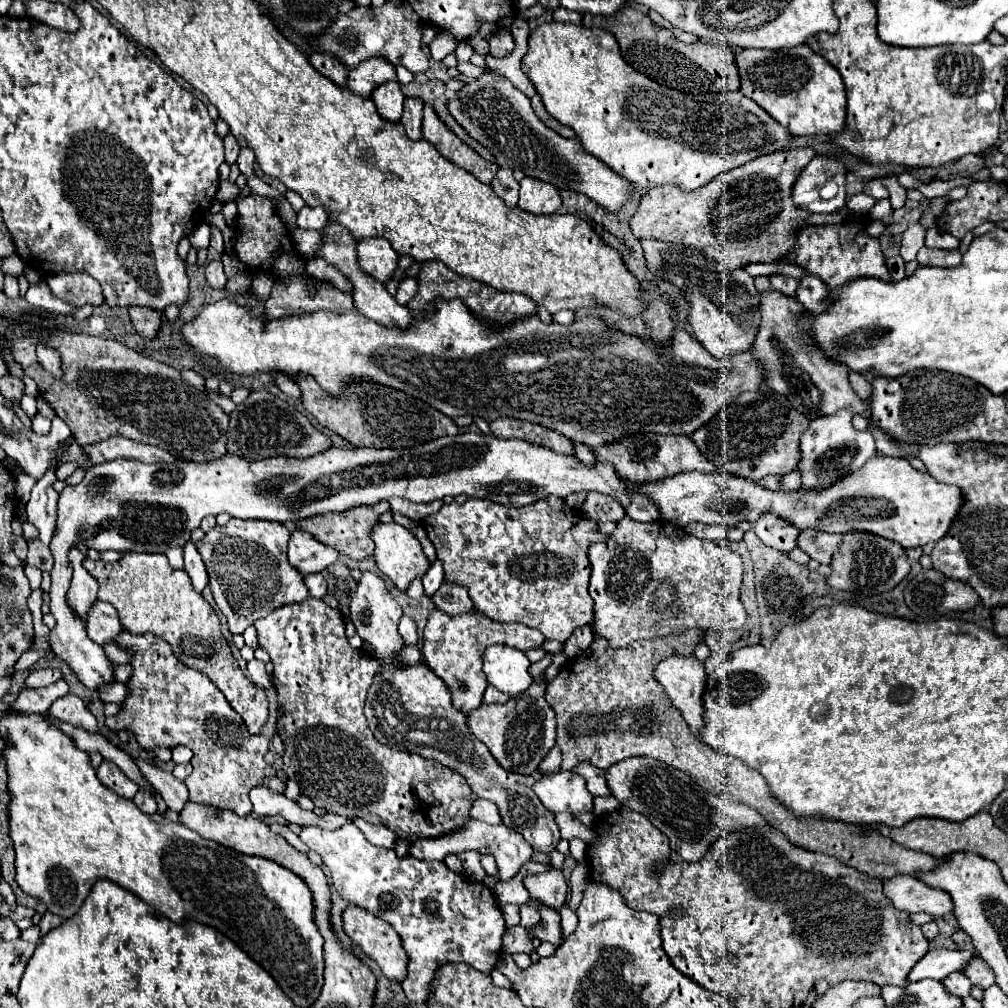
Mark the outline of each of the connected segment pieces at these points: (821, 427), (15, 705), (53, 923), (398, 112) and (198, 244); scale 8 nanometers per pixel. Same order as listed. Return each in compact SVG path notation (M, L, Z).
M840 410L836 414L820 416L810 422L808 430L800 440L802 460L798 464L798 472L802 474L802 488L826 488L828 484L832 484L832 480L838 480L840 476L862 468L864 462L876 452L874 436L868 430L856 430L852 426L852 414L852 410Z
M58 680L52 686L46 688L38 688L38 690L30 690L30 688L22 688L20 696L10 704L12 712L20 712L20 714L40 714L46 712L50 708L50 704L68 694L68 684L66 680Z
M46 912L46 914L42 916L40 924L38 924L38 926L40 926L40 934L44 936L44 934L46 934L46 932L50 932L52 928L56 928L60 922L62 922L62 920L60 920L58 916L54 916L52 912Z
M386 82L378 86L372 94L372 102L376 104L376 110L380 118L388 122L398 122L402 116L402 104L404 104L404 94L400 90L398 82Z
M200 224L200 226L188 236L188 240L190 240L190 244L192 244L196 250L208 248L208 244L210 244L210 228L208 228L206 224Z

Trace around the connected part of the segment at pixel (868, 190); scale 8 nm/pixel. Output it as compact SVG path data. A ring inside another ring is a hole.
M869 183L865 184L863 192L875 199L889 198L889 192L882 183Z

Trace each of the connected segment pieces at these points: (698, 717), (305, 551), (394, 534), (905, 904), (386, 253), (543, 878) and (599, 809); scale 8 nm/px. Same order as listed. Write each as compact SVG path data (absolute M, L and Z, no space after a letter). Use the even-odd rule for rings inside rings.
M672 656L672 658L666 658L662 660L656 670L654 670L658 682L664 686L664 690L668 692L672 704L676 704L676 708L680 708L684 720L688 722L692 734L702 742L702 728L704 728L704 702L702 702L702 696L704 696L704 688L706 688L706 672L704 672L704 666L694 658L694 656Z
M296 530L292 532L288 542L288 562L300 574L308 576L314 572L322 572L324 568L334 564L336 558L338 558L338 552L334 548L328 548L312 540L308 532L296 532Z
M378 522L376 526L372 526L370 536L376 544L374 558L378 568L400 590L408 590L410 582L416 576L424 576L424 572L428 570L430 562L426 560L420 542L408 528L396 522Z
M898 874L892 878L880 878L880 882L884 886L884 896L898 910L928 912L934 918L952 912L950 896L944 890L934 890L914 876Z
M364 238L356 242L356 260L362 272L370 274L378 282L386 284L396 270L398 254L394 248L388 244L388 240L382 238Z
M548 870L544 874L528 874L524 886L534 900L548 908L562 908L566 904L566 880L560 870Z
M598 796L594 800L594 814L596 816L602 816L602 814L608 814L612 810L616 810L616 806L620 806L620 802L614 798L614 796Z

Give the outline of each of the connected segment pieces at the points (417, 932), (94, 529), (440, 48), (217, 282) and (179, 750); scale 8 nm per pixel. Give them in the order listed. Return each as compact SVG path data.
M344 824L338 830L302 826L300 838L322 856L324 866L332 876L332 886L346 902L360 904L362 908L366 908L378 918L384 918L396 928L408 954L408 974L402 980L402 990L410 1002L428 1004L428 998L432 994L432 978L436 970L446 962L464 962L484 974L490 974L490 970L496 966L496 960L502 954L502 936L506 932L506 924L500 914L500 906L494 898L494 892L482 882L472 882L466 876L454 874L444 862L418 860L410 854L398 858L394 850L372 846L356 824Z
M460 432L456 436L442 436L442 438L436 438L432 442L426 442L422 446L416 446L416 448L404 448L404 450L390 450L390 448L384 448L384 450L374 450L374 448L348 448L348 450L340 450L340 448L330 448L330 450L324 450L320 454L314 454L314 456L308 456L308 458L288 458L288 456L276 456L276 458L260 458L260 460L244 460L240 456L236 456L234 452L226 452L224 456L216 458L216 460L210 460L210 462L174 462L174 464L142 464L140 460L126 460L126 458L116 458L112 462L104 462L104 464L98 464L98 466L92 466L84 480L76 486L66 486L60 494L60 500L58 500L58 522L56 522L56 532L54 532L54 538L50 542L50 550L52 550L52 556L56 560L54 564L54 570L50 572L52 576L52 588L50 588L50 612L52 616L56 618L56 628L50 632L50 646L52 650L56 652L56 656L60 656L72 670L74 674L78 676L78 680L98 692L104 684L112 684L114 682L114 668L112 668L112 662L108 660L108 656L104 654L104 650L94 644L88 634L86 634L86 626L80 618L76 618L74 612L70 612L68 604L66 604L66 592L68 592L68 584L70 584L70 578L72 578L72 566L70 566L70 560L68 556L64 556L72 546L78 546L78 544L84 544L88 548L94 548L98 552L106 552L106 550L120 550L120 552L128 552L128 550L136 550L136 552L166 552L168 548L172 546L184 546L188 540L190 540L190 534L192 530L196 530L202 522L204 516L212 514L212 516L218 516L222 512L234 516L234 518L258 518L258 520L274 520L274 522L296 522L296 520L302 520L302 518L308 518L308 516L316 516L320 512L344 512L348 508L354 508L354 506L364 506L364 504L376 504L380 500L386 500L390 496L400 496L400 498L406 498L406 500L412 500L412 502L432 502L432 500L438 500L438 498L444 498L444 496L458 496L458 494L466 494L470 498L486 498L486 500L492 500L496 504L504 504L504 506L514 506L514 508L522 508L522 506L528 506L528 504L534 504L538 500L544 500L548 496L558 496L558 498L566 498L568 494L574 494L574 492L600 492L600 494L606 494L606 496L612 496L616 498L624 508L630 504L630 496L632 492L626 490L626 482L630 480L622 480L620 474L616 472L616 468L608 462L594 462L594 466L586 466L582 464L576 456L568 456L568 454L558 454L546 446L538 446L538 444L530 444L526 440L504 440L504 438L496 438L494 434L476 434L476 432Z
M440 30L440 34L430 44L430 56L432 56L432 60L442 60L446 54L452 54L454 48L456 48L456 44L458 44L458 40L450 32Z
M212 260L208 266L206 266L206 280L210 284L210 288L214 290L222 290L228 282L226 274L224 274L224 266L220 260Z
M174 746L172 748L172 762L174 764L188 764L192 758L192 750L186 746Z

